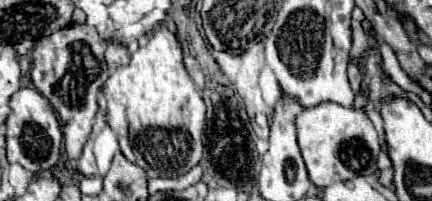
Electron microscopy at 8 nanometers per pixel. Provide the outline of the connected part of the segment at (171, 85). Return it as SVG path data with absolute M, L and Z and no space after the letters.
M163 27L149 37L145 47L139 47L133 53L129 65L117 67L117 71L103 85L103 95L109 109L109 125L119 137L121 153L131 163L143 167L149 177L181 177L201 161L206 106L195 89L195 83L187 75L181 59L183 53L177 37Z

